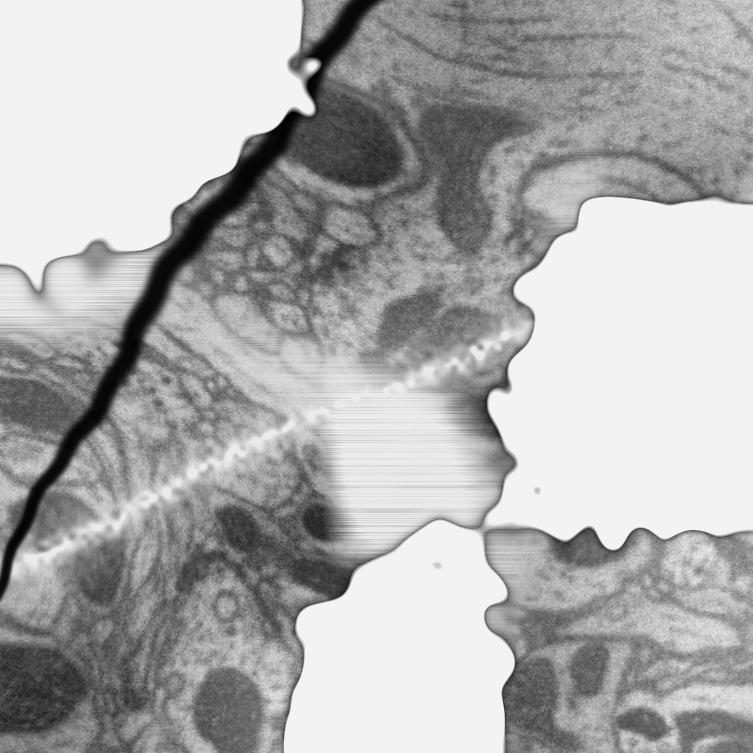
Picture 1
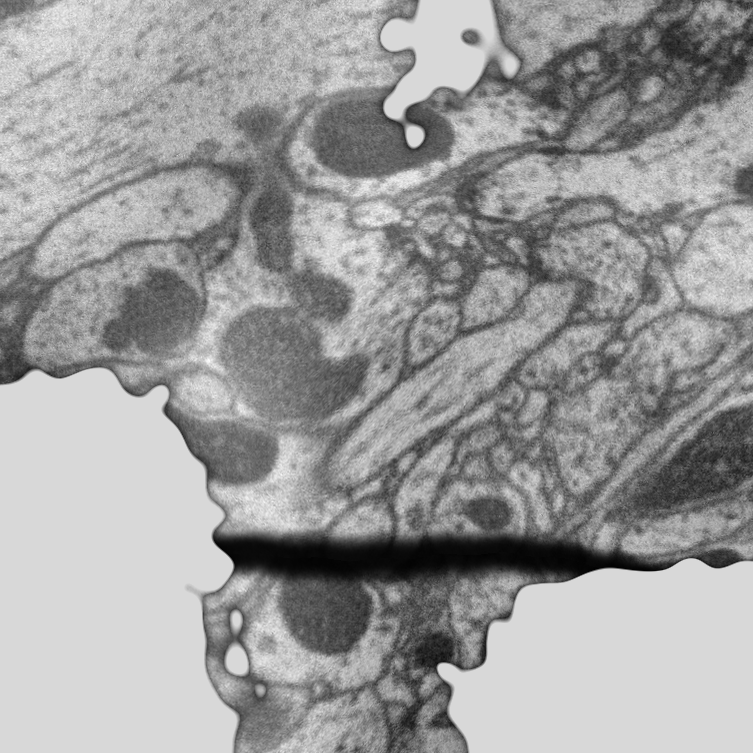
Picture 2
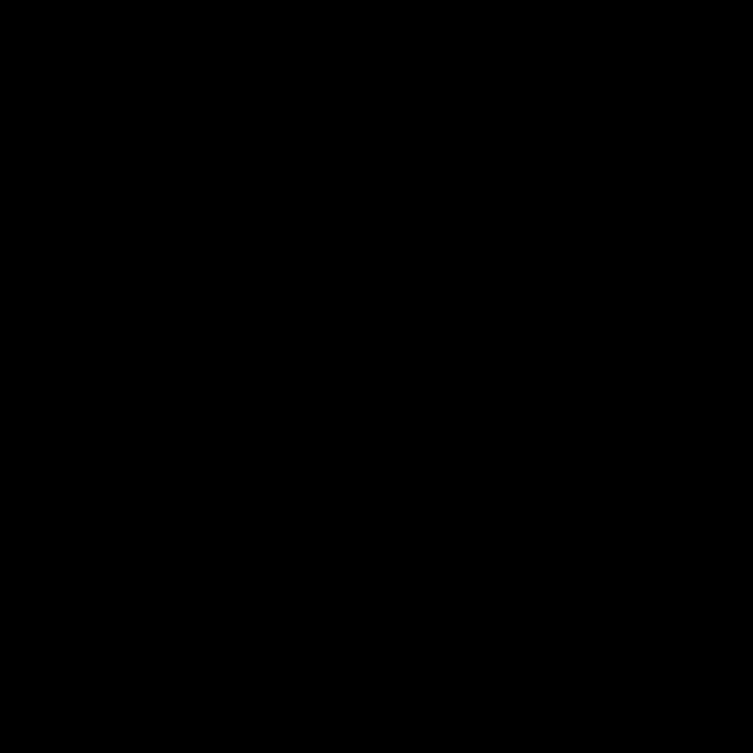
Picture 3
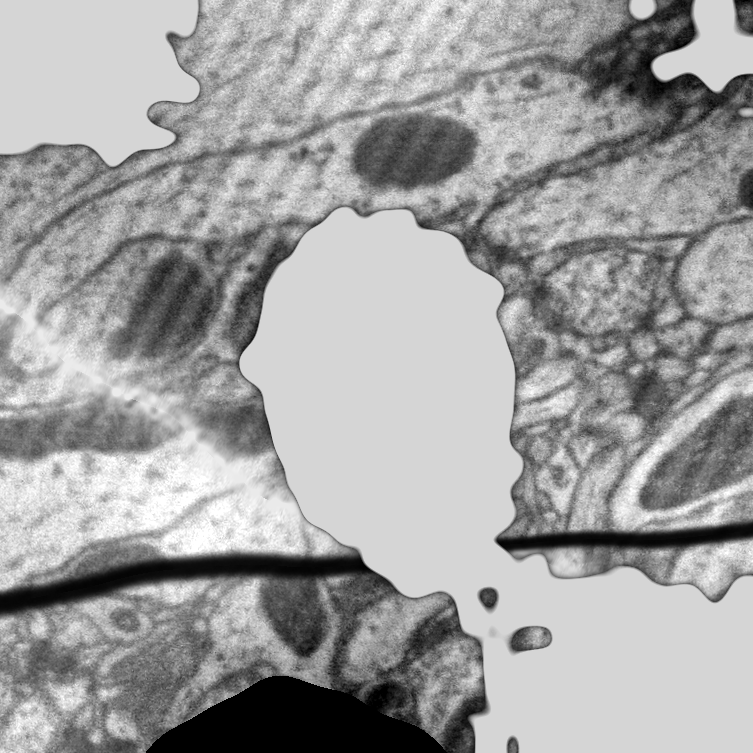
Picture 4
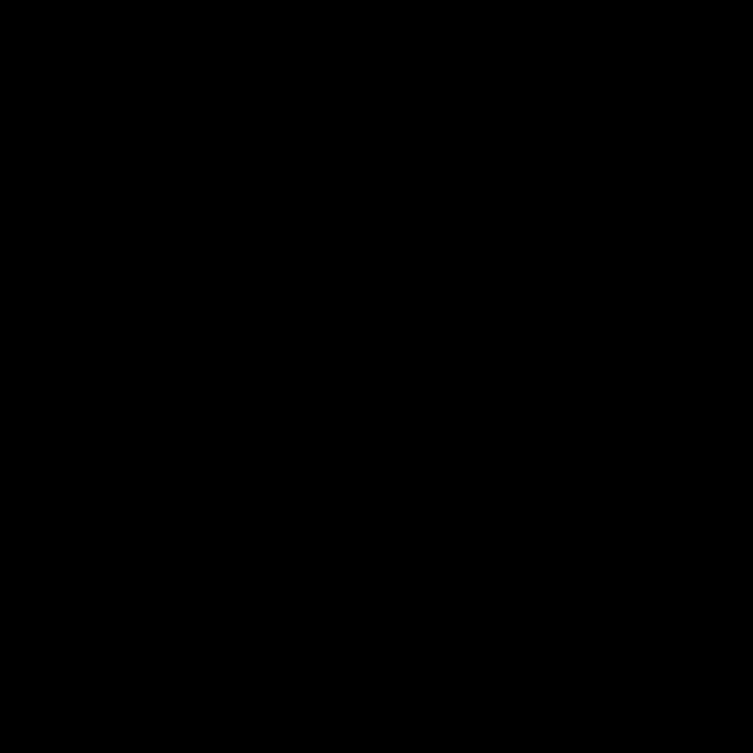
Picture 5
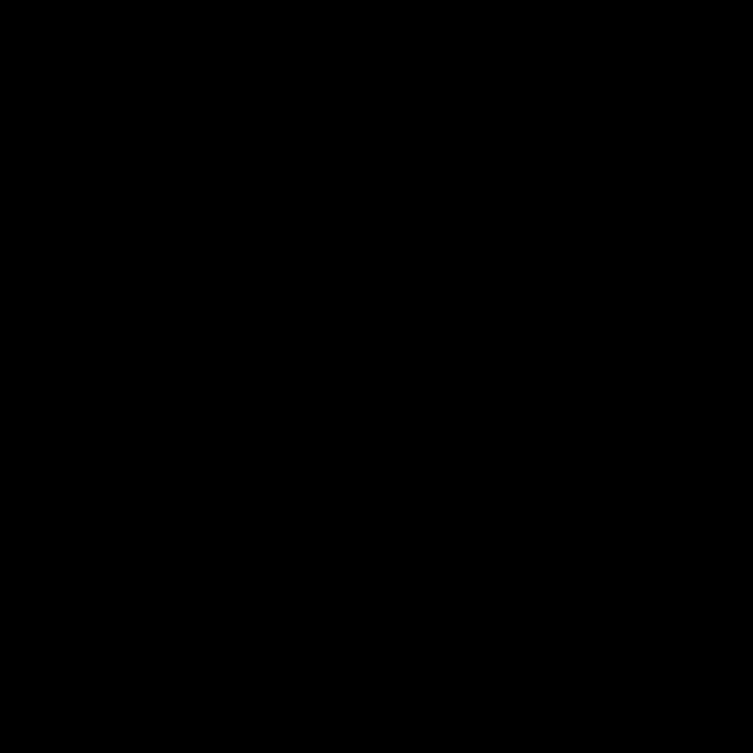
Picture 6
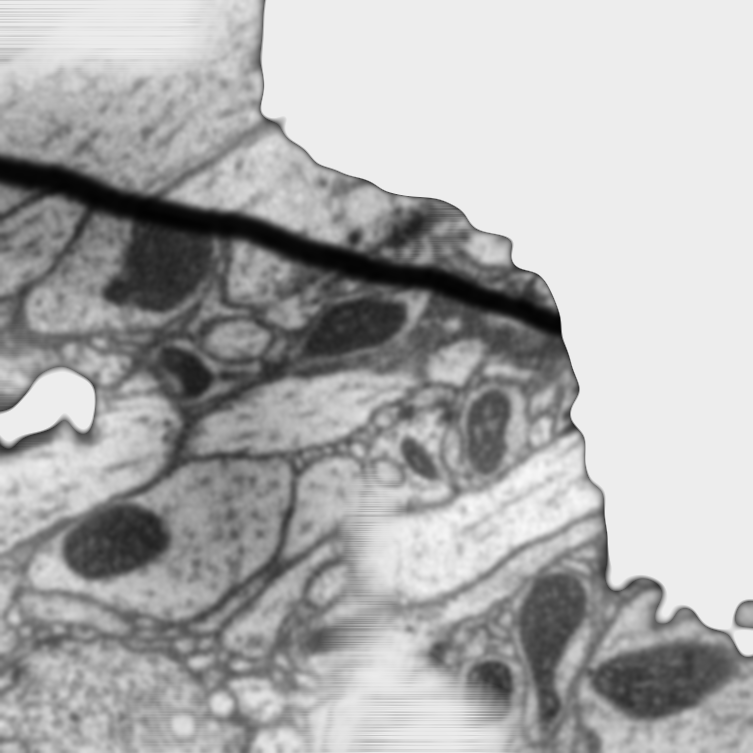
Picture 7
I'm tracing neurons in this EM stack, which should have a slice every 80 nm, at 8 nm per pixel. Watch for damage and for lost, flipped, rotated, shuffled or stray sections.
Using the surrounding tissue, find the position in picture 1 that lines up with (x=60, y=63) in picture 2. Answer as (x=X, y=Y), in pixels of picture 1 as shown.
(x=712, y=11)

